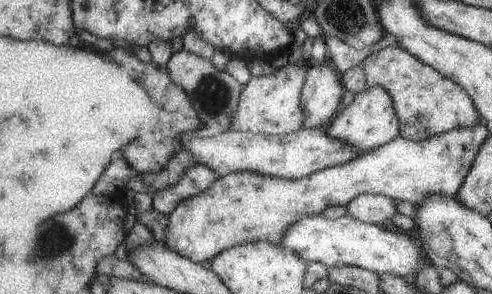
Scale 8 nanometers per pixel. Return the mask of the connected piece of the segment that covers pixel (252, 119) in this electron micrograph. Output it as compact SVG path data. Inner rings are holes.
M311 28L303 47L303 60L297 64L286 63L271 76L252 77L241 92L237 111L233 114L231 131L248 131L257 135L286 135L302 129L305 121L301 108L305 73L309 67L309 56L315 42L315 31Z

